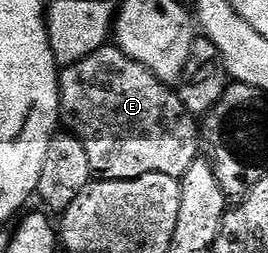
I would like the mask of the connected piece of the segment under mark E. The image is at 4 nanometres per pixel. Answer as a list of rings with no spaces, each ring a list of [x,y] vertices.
[[[106,44],[79,64],[60,71],[61,113],[59,122],[73,134],[87,151],[87,160],[98,179],[131,180],[148,174],[162,174],[180,179],[199,157],[199,122],[187,112],[172,85],[160,82],[151,70],[131,60],[116,45]]]

